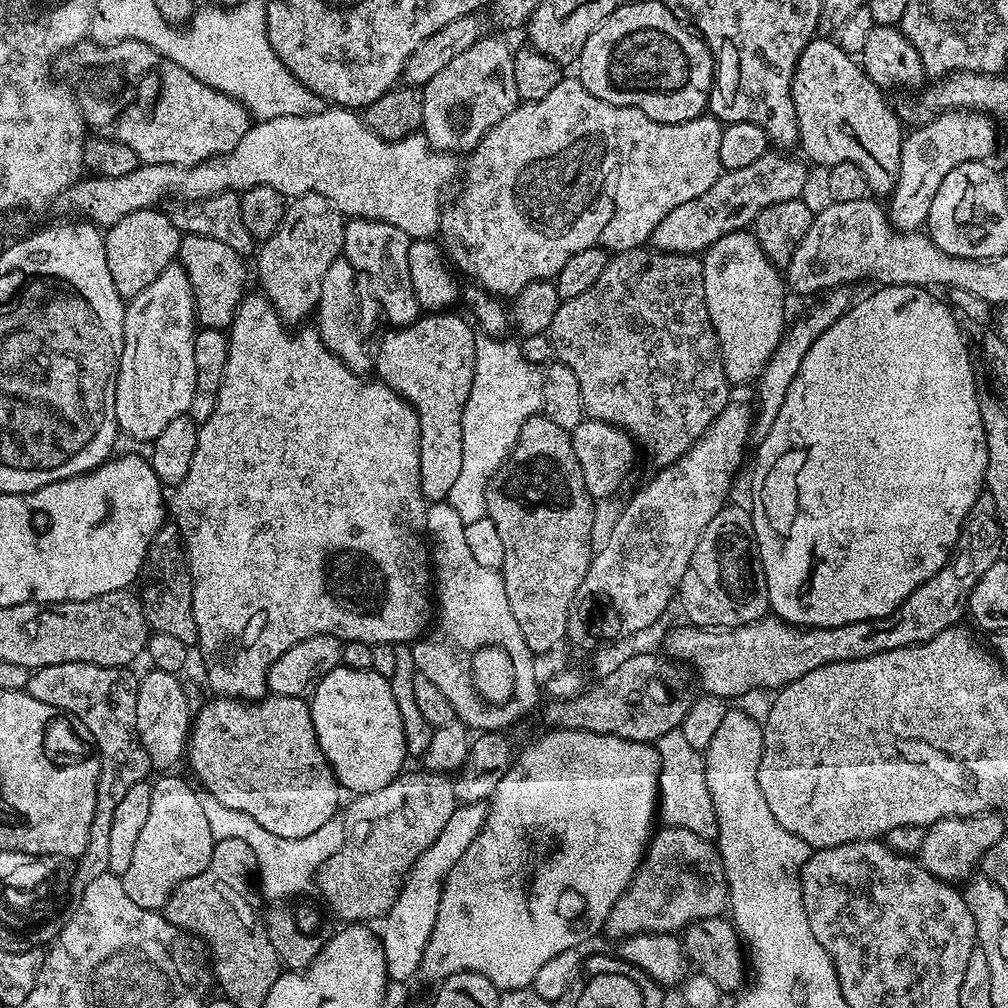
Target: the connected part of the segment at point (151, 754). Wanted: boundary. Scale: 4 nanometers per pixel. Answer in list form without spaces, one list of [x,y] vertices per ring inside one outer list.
[[[148,670],[138,680],[138,734],[146,754],[150,758],[153,769],[172,770],[176,763],[186,756],[188,734],[190,731],[190,708],[188,712],[188,696],[179,684],[177,677],[171,672]]]

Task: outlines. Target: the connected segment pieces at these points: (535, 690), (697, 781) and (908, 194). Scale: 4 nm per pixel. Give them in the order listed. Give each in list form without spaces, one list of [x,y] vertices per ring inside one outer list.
[[[432,502],[428,504],[424,526],[427,539],[430,541],[430,564],[434,569],[434,600],[438,605],[438,615],[435,617],[430,631],[415,641],[415,643],[411,645],[411,650],[414,654],[417,673],[426,678],[430,678],[430,682],[434,682],[434,686],[438,686],[438,690],[442,690],[442,694],[446,694],[446,699],[449,700],[450,706],[454,706],[457,720],[462,721],[467,728],[475,730],[477,733],[498,732],[511,729],[511,724],[518,723],[527,712],[535,710],[536,703],[538,703],[538,708],[538,705],[541,703],[540,692],[542,696],[542,684],[541,681],[540,684],[536,681],[536,664],[532,661],[535,660],[534,654],[530,650],[530,646],[526,646],[526,638],[522,638],[522,630],[518,630],[518,622],[514,622],[514,614],[510,610],[510,602],[506,598],[504,577],[497,569],[480,565],[480,563],[471,556],[470,549],[466,543],[464,525],[462,518],[458,518],[458,513],[454,511],[454,506],[450,506],[446,502]]]
[[[679,730],[668,732],[654,747],[660,756],[660,795],[658,816],[667,827],[685,828],[702,838],[715,841],[718,818],[714,814],[714,802],[710,802],[710,790],[706,786],[706,770],[701,752],[694,750]]]
[[[971,110],[942,112],[930,122],[913,127],[905,135],[898,178],[886,200],[892,227],[898,232],[923,229],[928,222],[930,202],[934,202],[934,194],[938,194],[942,178],[946,178],[954,166],[962,166],[962,162],[987,161],[988,155],[996,148],[996,132],[998,128],[993,117]]]

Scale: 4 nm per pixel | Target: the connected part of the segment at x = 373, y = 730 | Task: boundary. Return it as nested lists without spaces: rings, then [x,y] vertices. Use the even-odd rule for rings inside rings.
[[[343,666],[330,670],[330,674],[326,674],[326,678],[322,678],[322,682],[318,682],[316,691],[310,697],[312,706],[312,717],[314,718],[314,734],[318,734],[318,746],[322,746],[322,754],[326,754],[326,758],[330,762],[330,766],[334,770],[337,782],[340,783],[341,789],[352,791],[352,794],[362,792],[373,792],[374,790],[382,790],[382,786],[386,786],[390,782],[394,782],[394,778],[405,771],[406,764],[406,742],[402,734],[402,718],[398,714],[398,702],[394,702],[394,694],[392,693],[392,681],[382,678],[382,674],[371,670],[350,670]]]

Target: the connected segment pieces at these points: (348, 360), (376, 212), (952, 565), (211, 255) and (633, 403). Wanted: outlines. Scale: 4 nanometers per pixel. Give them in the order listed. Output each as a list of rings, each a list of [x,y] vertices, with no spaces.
[[[337,258],[330,262],[326,274],[322,278],[322,294],[314,313],[314,327],[320,333],[322,342],[352,372],[367,373],[373,367],[374,356],[364,345],[364,336],[356,325],[356,279],[358,273],[350,262]]]
[[[328,106],[324,111],[309,116],[275,116],[253,123],[246,134],[242,134],[242,142],[238,142],[234,150],[189,168],[177,164],[141,163],[139,168],[130,170],[130,174],[122,174],[122,178],[89,175],[71,184],[63,192],[62,202],[72,211],[69,213],[91,220],[93,224],[107,230],[116,225],[118,218],[134,210],[163,205],[167,192],[173,192],[177,201],[187,202],[217,196],[220,192],[242,193],[254,186],[270,186],[285,198],[316,192],[332,201],[346,218],[390,222],[390,226],[398,226],[398,230],[402,230],[412,240],[431,240],[439,233],[440,214],[449,199],[448,191],[455,180],[457,183],[462,172],[461,161],[456,160],[459,159],[451,152],[439,152],[423,134],[403,136],[400,140],[383,140],[364,123],[363,115],[347,108]]]
[[[984,490],[964,521],[960,540],[946,566],[942,566],[934,578],[922,582],[922,586],[918,586],[918,590],[914,590],[914,594],[906,597],[902,606],[890,614],[833,628],[797,628],[772,614],[765,614],[761,620],[737,628],[683,626],[674,629],[665,638],[663,651],[671,659],[687,665],[707,695],[731,698],[744,696],[751,688],[779,690],[802,678],[802,674],[818,670],[818,666],[861,660],[886,650],[914,646],[942,634],[942,630],[957,627],[968,611],[970,590],[978,586],[978,578],[982,578],[982,574],[986,574],[994,562],[1001,560],[1000,547],[1005,547],[1005,544],[1000,520],[996,517],[994,498]]]
[[[184,234],[180,238],[178,263],[186,270],[196,303],[196,319],[200,328],[227,330],[236,317],[241,300],[246,295],[244,283],[250,280],[250,272],[244,269],[245,257],[230,250],[226,242],[202,234]]]
[[[651,246],[617,252],[609,259],[606,270],[602,270],[598,282],[594,282],[590,290],[578,294],[578,298],[560,301],[558,314],[554,314],[554,322],[550,322],[546,333],[546,340],[552,343],[552,352],[556,355],[553,357],[559,363],[570,366],[570,370],[574,370],[574,375],[578,378],[578,387],[582,389],[585,417],[589,420],[601,420],[624,429],[642,449],[643,455],[645,452],[656,463],[656,466],[667,466],[682,458],[690,450],[690,446],[694,446],[694,442],[702,438],[702,434],[714,422],[714,418],[718,418],[718,414],[722,414],[722,410],[730,402],[730,396],[728,396],[730,385],[726,378],[726,370],[722,370],[718,338],[710,322],[710,314],[706,310],[706,294],[702,282],[703,265],[704,261],[699,255],[687,256],[677,252],[658,252]]]

